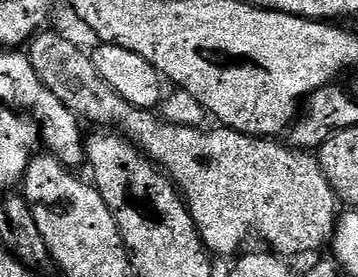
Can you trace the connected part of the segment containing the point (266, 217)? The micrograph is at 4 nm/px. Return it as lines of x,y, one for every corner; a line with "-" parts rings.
52,28
41,30
28,43
26,53
34,64
34,70
38,72
40,82
50,88
50,92
54,92
54,96
58,96
58,100
70,108
70,112
74,112
81,120
89,118
98,125
95,127
111,128
119,132
135,146
139,146
176,183
176,189
184,195
188,204
201,240
213,255
235,255
241,249
239,246
251,234
261,238
268,245
265,247
288,260
293,260
299,254
312,254
323,246
325,249
331,243
332,233
336,230
338,199
330,180
326,180
322,172
319,157
288,144
279,146
281,143
276,140
252,138
237,130
200,130
204,128
199,125
179,126
177,122
167,121
151,109
133,106
118,96
118,92
114,92
106,80
102,80
98,68
94,68
91,53
83,54
70,39
55,34

